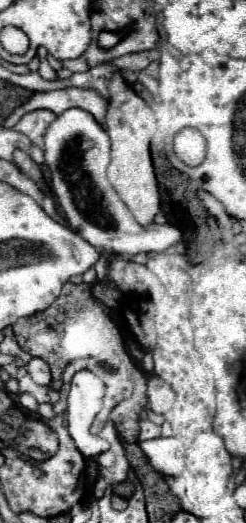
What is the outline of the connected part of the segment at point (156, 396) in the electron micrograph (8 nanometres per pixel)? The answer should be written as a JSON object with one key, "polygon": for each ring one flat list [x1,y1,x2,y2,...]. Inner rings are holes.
{"polygon":[[152,376,148,380,148,404,156,414,166,414,168,410,172,410,176,394,174,390,158,376]]}

